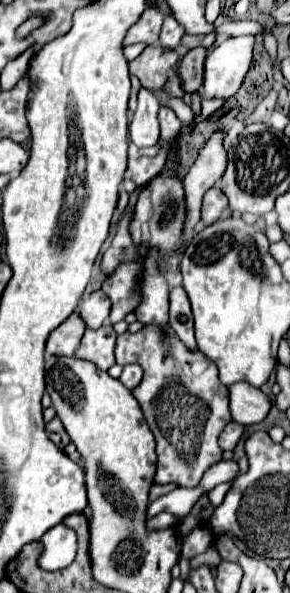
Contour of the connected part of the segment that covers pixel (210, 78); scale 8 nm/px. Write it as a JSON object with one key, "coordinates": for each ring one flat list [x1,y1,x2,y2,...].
{"coordinates":[[253,35,231,37,207,55,201,99,229,99,237,93,251,65,253,41]]}

